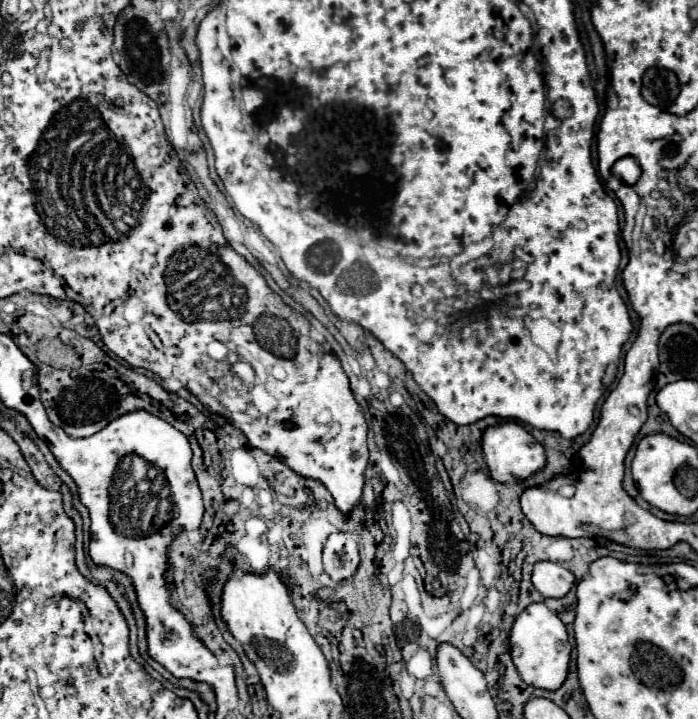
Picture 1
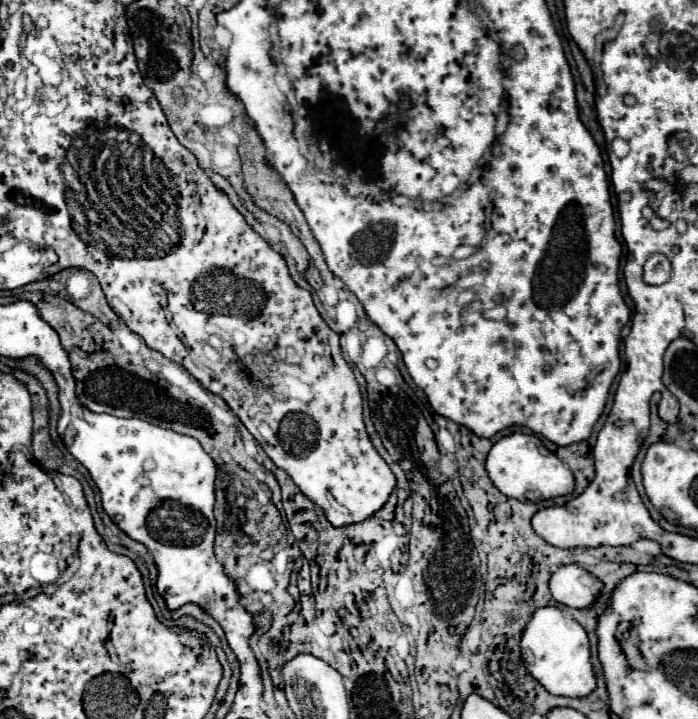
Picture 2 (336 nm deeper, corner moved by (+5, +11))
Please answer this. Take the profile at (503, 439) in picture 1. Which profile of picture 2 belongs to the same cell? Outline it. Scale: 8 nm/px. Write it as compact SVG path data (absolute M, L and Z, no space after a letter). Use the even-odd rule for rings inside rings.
M520 432L500 438L490 448L488 458L486 458L486 470L494 486L502 494L516 500L536 502L536 500L546 500L554 496L564 496L574 490L574 476L570 468L558 456L554 456L554 452L550 452L540 442L540 438L520 434Z

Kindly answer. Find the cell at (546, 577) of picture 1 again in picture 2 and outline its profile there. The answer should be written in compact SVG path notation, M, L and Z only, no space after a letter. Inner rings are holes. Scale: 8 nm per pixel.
M566 564L552 572L548 588L556 602L570 608L588 608L598 596L602 582L582 566Z

